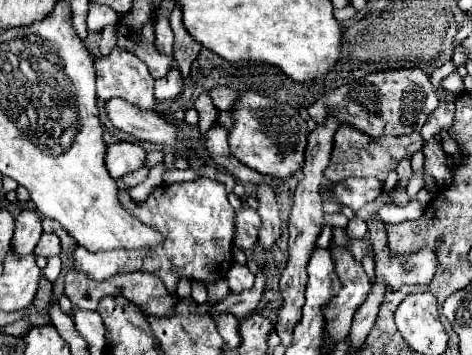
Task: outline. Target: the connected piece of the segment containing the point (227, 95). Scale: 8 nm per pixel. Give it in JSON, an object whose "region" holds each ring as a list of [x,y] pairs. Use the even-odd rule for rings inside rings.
{"region":[[[217,86],[217,88],[213,88],[209,94],[211,94],[211,100],[213,100],[213,106],[215,106],[219,112],[229,110],[231,104],[235,102],[235,98],[237,98],[237,92],[231,90],[229,86]]]}

